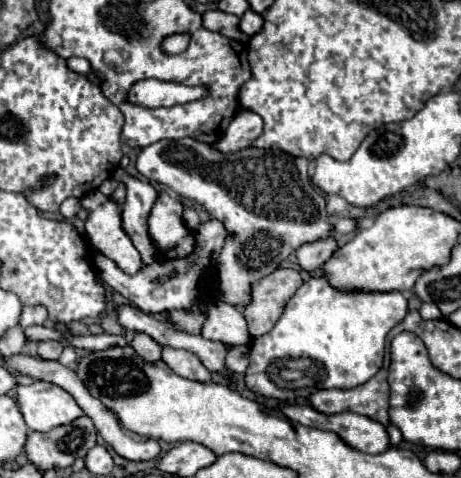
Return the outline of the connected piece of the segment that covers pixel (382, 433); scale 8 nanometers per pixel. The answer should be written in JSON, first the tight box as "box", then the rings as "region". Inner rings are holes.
{"box":[281,404,389,454],"region":[[[283,404],[281,412],[289,420],[301,422],[304,426],[331,430],[339,434],[349,446],[363,450],[363,452],[379,454],[389,448],[387,428],[367,416],[359,416],[355,412],[321,414],[311,406],[291,406],[291,404]]]}

